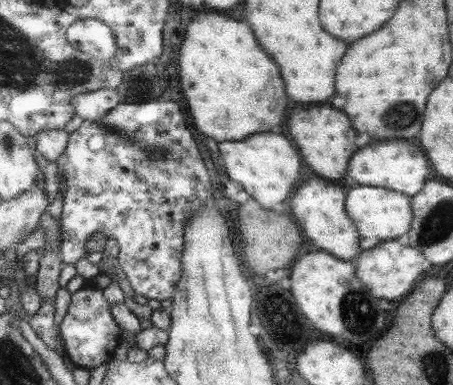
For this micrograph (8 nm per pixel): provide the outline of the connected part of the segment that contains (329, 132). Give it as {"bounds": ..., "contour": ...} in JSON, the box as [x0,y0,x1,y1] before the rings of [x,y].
{"bounds":[284,105,360,179],"contour":[[[299,105],[295,107],[286,119],[284,129],[296,143],[298,151],[305,163],[325,179],[341,179],[348,173],[348,163],[352,155],[360,148],[355,139],[355,131],[343,111],[335,111],[327,105]]]}

